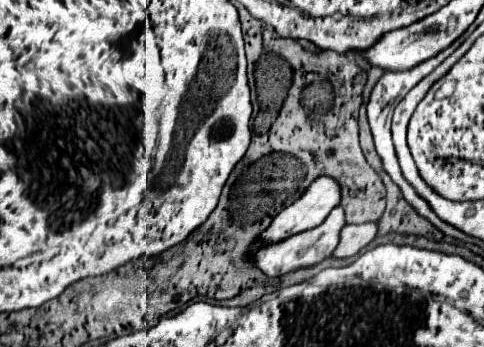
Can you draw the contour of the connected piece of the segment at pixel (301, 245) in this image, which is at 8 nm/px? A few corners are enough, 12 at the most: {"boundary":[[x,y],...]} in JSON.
{"boundary":[[338,205],[322,225],[264,243],[254,263],[282,277],[328,259],[346,225]]}

